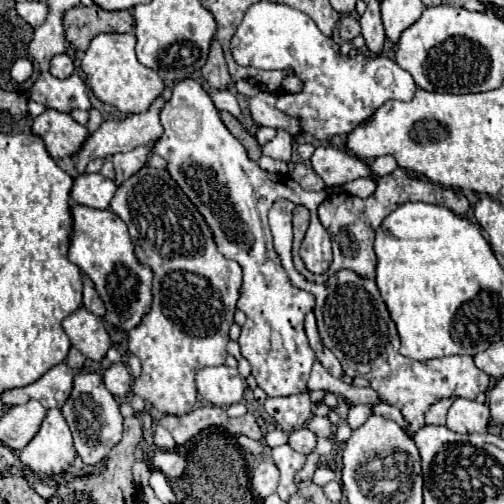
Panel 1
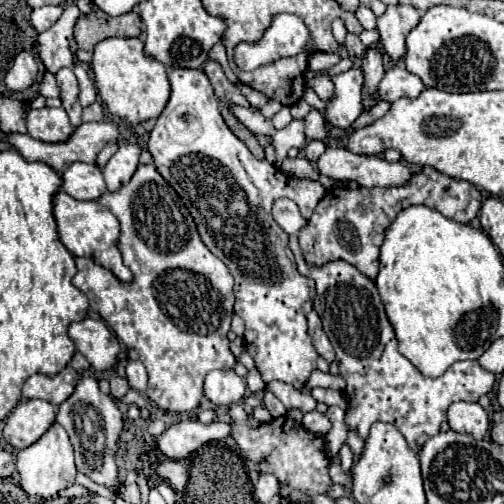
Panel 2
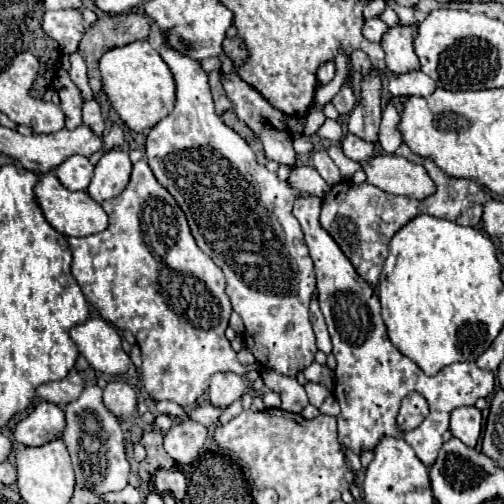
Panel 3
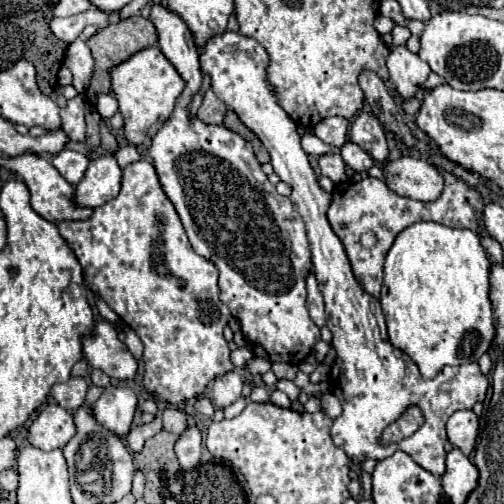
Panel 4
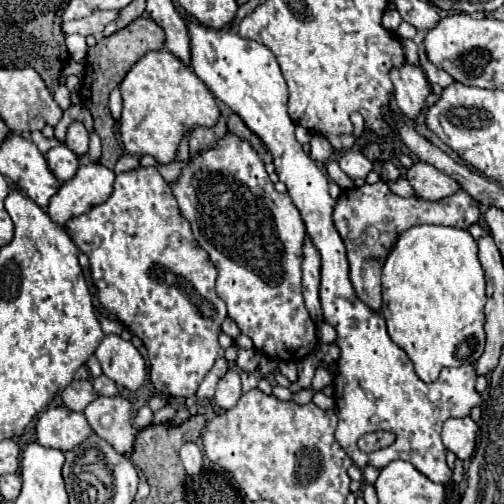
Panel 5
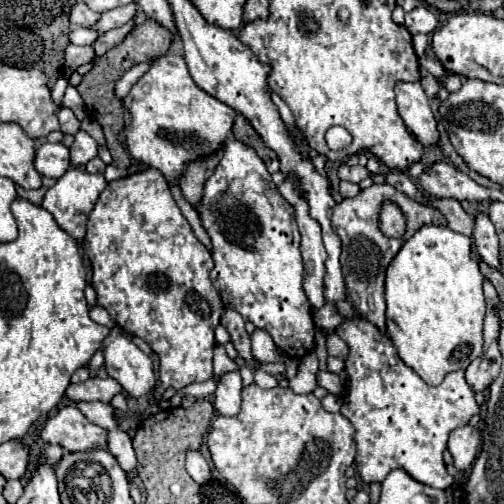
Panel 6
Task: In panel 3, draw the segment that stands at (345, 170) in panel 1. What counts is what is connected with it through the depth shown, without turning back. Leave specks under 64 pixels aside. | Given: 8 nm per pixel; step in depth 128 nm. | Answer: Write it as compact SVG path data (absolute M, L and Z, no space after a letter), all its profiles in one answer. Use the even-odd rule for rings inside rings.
M380 154L366 162L360 162L366 172L366 182L378 186L384 192L412 198L426 198L434 192L434 182L430 180L424 166L414 164L402 156Z

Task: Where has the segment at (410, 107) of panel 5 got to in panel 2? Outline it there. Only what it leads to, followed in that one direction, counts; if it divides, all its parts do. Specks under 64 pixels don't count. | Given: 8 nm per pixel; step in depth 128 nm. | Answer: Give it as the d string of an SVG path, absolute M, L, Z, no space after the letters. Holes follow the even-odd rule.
M410 4L388 6L386 12L378 18L378 32L382 38L382 46L394 62L402 60L406 52L404 38L418 22L420 22L420 12Z

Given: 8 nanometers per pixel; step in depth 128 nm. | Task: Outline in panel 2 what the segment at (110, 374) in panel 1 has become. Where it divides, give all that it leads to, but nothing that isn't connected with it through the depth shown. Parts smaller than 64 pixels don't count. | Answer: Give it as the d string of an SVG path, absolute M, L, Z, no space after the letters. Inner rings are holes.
M112 376L110 378L110 390L112 390L112 394L116 396L116 398L120 398L120 396L124 396L126 392L128 392L128 380L126 378L120 378L120 376Z

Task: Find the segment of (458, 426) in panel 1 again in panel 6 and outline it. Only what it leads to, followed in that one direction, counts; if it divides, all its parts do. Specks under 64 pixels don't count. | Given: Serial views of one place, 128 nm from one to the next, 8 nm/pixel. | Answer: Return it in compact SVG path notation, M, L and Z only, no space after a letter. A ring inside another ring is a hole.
M468 424L454 428L448 436L448 450L458 470L464 470L474 462L478 446L480 446L480 430Z

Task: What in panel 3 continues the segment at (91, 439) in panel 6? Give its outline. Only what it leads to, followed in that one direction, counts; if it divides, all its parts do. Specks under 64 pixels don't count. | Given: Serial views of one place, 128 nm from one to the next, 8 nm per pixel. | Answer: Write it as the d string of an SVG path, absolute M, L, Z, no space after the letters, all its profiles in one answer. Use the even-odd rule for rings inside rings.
M40 400L26 418L14 426L14 442L24 446L42 446L64 430L64 412L56 404Z

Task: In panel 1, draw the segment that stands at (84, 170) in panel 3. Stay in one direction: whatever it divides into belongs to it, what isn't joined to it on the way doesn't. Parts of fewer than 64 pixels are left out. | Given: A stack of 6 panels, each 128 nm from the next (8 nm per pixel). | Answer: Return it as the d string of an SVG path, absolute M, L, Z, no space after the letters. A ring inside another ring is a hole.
M80 174L74 180L74 188L70 192L72 200L82 204L82 206L90 206L96 210L108 210L112 196L116 192L116 184L100 174Z

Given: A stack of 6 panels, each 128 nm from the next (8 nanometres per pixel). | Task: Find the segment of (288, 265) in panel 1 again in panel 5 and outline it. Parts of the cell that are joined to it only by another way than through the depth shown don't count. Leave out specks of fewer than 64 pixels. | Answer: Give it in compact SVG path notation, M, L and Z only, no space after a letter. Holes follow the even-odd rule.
M192 22L188 30L192 38L194 74L206 84L214 98L236 112L272 152L276 174L280 176L280 182L286 184L288 194L306 224L306 232L320 254L320 302L324 320L338 332L336 346L340 348L334 372L338 444L358 468L372 464L380 470L388 462L400 458L412 462L432 482L450 482L452 470L446 464L446 448L440 440L440 432L450 416L468 416L474 406L482 404L482 396L474 388L476 368L470 364L444 368L432 384L418 378L408 354L390 340L382 314L372 312L352 288L346 248L332 222L334 200L328 194L328 178L294 136L294 122L290 120L286 106L288 90L276 56L264 44L246 40L232 30L212 30L196 22ZM376 430L394 432L396 442L378 452L362 452L358 448L358 438Z

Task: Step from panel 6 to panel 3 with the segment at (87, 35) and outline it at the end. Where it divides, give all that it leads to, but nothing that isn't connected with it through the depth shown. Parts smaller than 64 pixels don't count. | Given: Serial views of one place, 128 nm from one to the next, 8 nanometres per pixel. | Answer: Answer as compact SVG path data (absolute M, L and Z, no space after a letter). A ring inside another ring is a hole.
M78 52L70 54L70 64L72 64L72 68L70 68L70 78L72 78L72 82L80 88L80 92L82 92L82 98L84 98L84 100L92 100L94 96L92 96L92 90L90 90L90 84L88 84L86 64L84 64L82 56L80 56Z

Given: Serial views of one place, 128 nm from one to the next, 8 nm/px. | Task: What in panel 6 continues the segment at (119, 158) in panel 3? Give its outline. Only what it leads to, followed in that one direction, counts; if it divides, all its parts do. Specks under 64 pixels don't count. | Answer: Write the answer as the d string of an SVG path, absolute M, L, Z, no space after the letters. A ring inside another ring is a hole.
M72 166L48 192L46 192L46 196L44 196L44 202L42 202L42 208L46 208L52 216L54 216L54 220L56 220L56 224L64 230L64 232L68 232L72 238L76 238L78 242L82 242L82 238L84 238L84 234L86 234L86 216L90 214L90 210L94 208L94 204L96 204L96 200L98 200L98 196L100 196L100 192L106 188L106 178L104 178L104 174L90 174L90 172L86 172L82 166Z

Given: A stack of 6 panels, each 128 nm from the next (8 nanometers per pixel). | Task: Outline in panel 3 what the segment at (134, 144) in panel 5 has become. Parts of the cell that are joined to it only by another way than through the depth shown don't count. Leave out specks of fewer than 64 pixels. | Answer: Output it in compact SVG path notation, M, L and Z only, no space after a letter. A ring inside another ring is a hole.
M146 40L108 48L100 58L100 74L102 74L102 90L108 102L134 132L144 132L146 128L152 128L174 108L176 88L172 72L160 58L160 54Z

